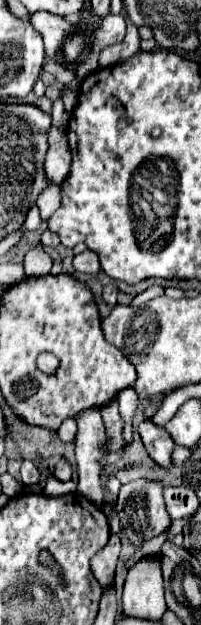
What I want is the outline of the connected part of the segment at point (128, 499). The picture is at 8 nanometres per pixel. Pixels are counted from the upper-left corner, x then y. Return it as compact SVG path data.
M138 478L138 480L132 480L128 484L124 484L120 488L120 494L118 494L118 516L120 516L120 524L122 528L126 530L128 538L140 546L144 544L146 538L150 536L158 536L162 534L170 524L172 524L172 518L166 510L166 504L164 504L164 484L162 482L156 482L156 480L146 480L146 478Z

